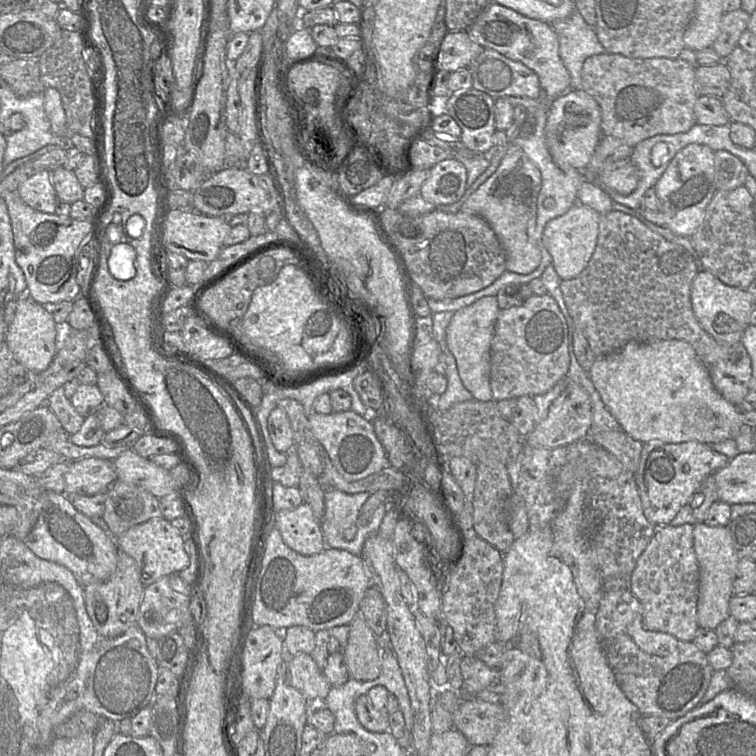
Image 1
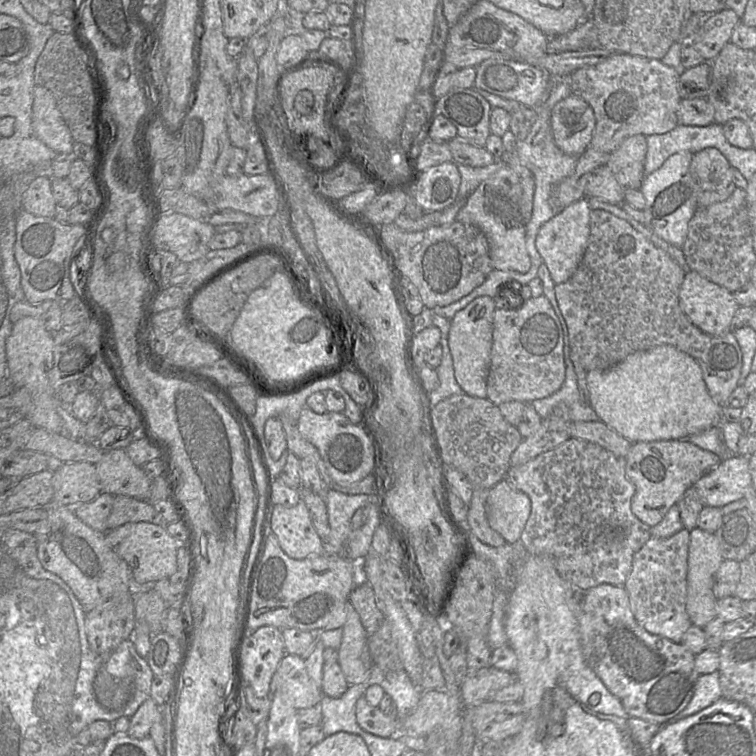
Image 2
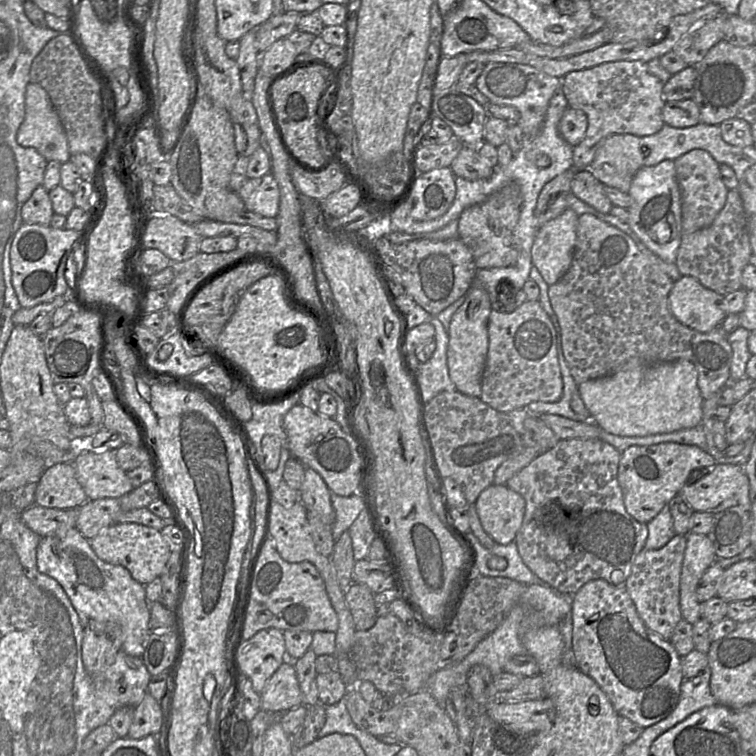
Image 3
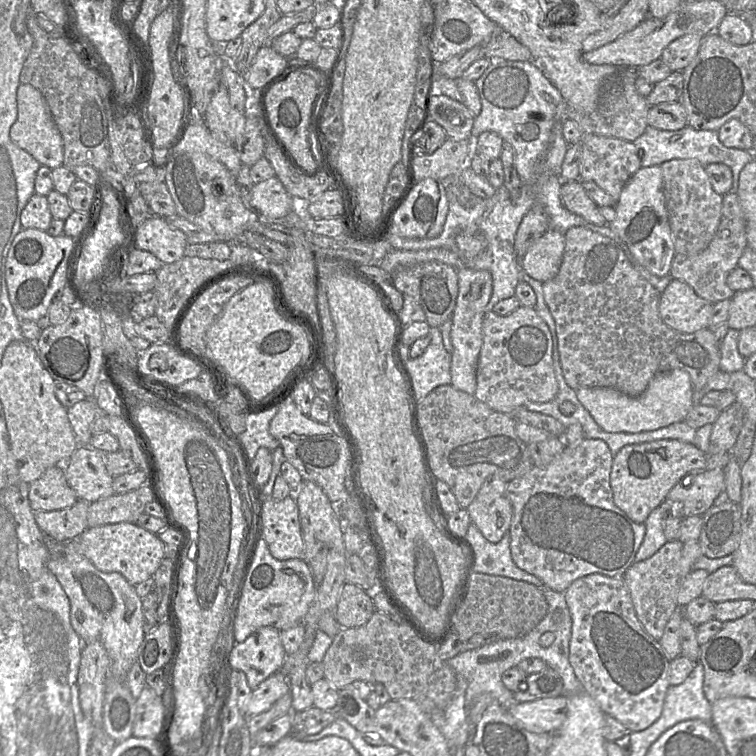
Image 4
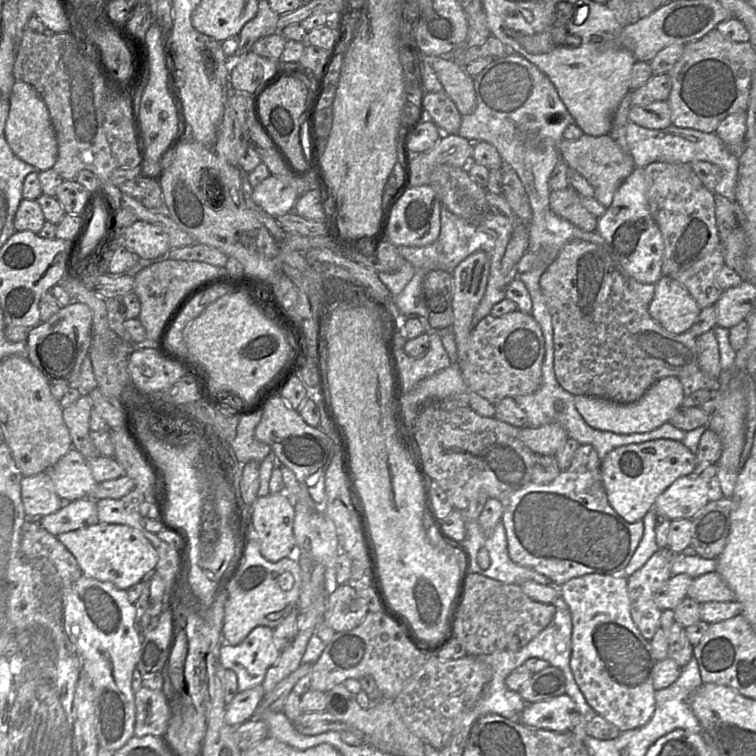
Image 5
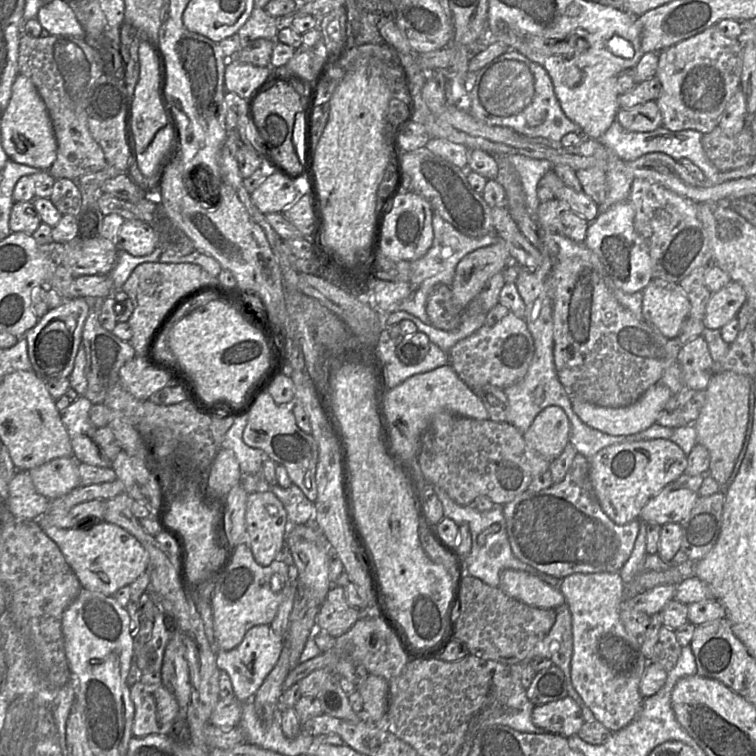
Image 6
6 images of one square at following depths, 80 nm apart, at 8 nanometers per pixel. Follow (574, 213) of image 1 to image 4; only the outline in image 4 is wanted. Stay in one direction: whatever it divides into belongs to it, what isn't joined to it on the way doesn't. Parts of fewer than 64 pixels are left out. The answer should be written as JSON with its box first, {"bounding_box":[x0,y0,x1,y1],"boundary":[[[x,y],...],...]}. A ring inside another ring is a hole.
{"bounding_box":[520,229,565,283],"boundary":[[[548,229],[520,258],[523,273],[542,283],[553,279],[560,269],[564,249],[565,234]]]}

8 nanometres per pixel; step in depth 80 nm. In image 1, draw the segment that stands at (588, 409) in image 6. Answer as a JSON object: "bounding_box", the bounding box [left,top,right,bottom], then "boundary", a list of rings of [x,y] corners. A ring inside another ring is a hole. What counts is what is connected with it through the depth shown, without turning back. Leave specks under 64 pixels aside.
{"bounding_box":[589,340,745,445],"boundary":[[[682,340],[630,342],[613,354],[597,358],[590,368],[589,377],[603,404],[619,423],[621,430],[643,444],[659,440],[673,444],[697,441],[712,445],[725,440],[734,440],[741,427],[745,425],[742,410],[718,393],[694,348]]]}

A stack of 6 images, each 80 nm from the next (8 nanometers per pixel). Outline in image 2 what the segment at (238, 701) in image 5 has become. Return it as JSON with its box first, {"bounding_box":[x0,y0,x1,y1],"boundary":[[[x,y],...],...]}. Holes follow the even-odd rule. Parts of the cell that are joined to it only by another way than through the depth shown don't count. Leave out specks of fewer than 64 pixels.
{"bounding_box":[271,654,323,710],"boundary":[[[286,654],[272,677],[271,695],[282,693],[297,710],[319,705],[323,692],[308,675],[305,659]]]}

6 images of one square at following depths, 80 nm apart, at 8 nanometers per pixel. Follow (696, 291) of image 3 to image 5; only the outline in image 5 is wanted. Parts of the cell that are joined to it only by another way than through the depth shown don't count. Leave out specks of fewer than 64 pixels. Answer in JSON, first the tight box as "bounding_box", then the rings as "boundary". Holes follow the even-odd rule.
{"bounding_box":[649,276,701,334],"boundary":[[[670,276],[655,283],[649,314],[666,331],[684,334],[694,324],[701,309],[688,290]]]}

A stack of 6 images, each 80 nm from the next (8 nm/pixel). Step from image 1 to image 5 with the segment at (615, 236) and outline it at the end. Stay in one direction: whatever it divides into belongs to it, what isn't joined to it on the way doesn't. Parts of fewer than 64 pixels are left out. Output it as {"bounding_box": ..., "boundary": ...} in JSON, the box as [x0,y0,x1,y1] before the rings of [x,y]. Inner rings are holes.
{"bounding_box":[540,240,698,404],"boundary":[[[583,240],[567,243],[540,280],[542,293],[552,316],[556,379],[572,394],[601,398],[618,404],[640,400],[657,381],[669,377],[690,376],[698,370],[696,338],[690,333],[672,334],[649,314],[655,284],[643,284],[627,276],[617,267],[606,244]]]}

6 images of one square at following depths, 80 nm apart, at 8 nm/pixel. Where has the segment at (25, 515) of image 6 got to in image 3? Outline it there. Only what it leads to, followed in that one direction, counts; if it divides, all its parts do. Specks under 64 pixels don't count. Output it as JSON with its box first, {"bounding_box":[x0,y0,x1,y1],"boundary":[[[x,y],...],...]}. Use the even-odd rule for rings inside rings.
{"bounding_box":[35,463,88,509],"boundary":[[[58,463],[44,470],[35,491],[35,504],[55,509],[79,508],[88,497],[78,482],[73,463]]]}

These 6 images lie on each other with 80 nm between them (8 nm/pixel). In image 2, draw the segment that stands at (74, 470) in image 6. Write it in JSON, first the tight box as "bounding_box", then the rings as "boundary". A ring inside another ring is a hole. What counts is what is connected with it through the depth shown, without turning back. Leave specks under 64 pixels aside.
{"bounding_box":[95,448,155,499],"boundary":[[[123,448],[105,453],[95,463],[95,467],[100,493],[105,492],[113,496],[123,495],[145,499],[152,479],[155,479],[148,477],[141,467],[135,465]]]}

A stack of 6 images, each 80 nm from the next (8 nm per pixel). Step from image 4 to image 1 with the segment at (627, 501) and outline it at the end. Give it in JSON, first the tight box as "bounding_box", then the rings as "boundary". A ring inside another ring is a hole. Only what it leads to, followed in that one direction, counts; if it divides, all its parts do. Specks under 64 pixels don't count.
{"bounding_box":[634,440,729,526],"boundary":[[[659,440],[644,443],[634,480],[647,520],[655,526],[669,526],[680,509],[688,505],[705,478],[729,462],[727,456],[705,443],[689,441],[673,444]]]}

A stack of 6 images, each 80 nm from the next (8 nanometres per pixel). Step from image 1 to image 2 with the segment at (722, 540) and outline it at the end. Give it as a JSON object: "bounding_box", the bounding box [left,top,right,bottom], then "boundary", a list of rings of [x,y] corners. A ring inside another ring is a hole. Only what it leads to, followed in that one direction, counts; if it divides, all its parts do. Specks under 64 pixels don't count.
{"bounding_box":[686,527,723,628],"boundary":[[[698,527],[690,531],[687,570],[686,611],[693,626],[703,628],[716,614],[717,599],[713,593],[715,574],[723,562],[720,543],[714,533],[708,533]]]}

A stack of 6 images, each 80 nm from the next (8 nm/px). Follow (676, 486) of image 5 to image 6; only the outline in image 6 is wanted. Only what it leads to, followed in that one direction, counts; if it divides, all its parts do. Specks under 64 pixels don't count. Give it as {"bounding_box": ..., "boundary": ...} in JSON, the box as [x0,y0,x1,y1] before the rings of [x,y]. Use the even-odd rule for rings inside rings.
{"bounding_box":[638,483,698,526],"boundary":[[[670,483],[646,503],[638,520],[660,526],[680,523],[690,514],[698,498],[697,492]]]}

